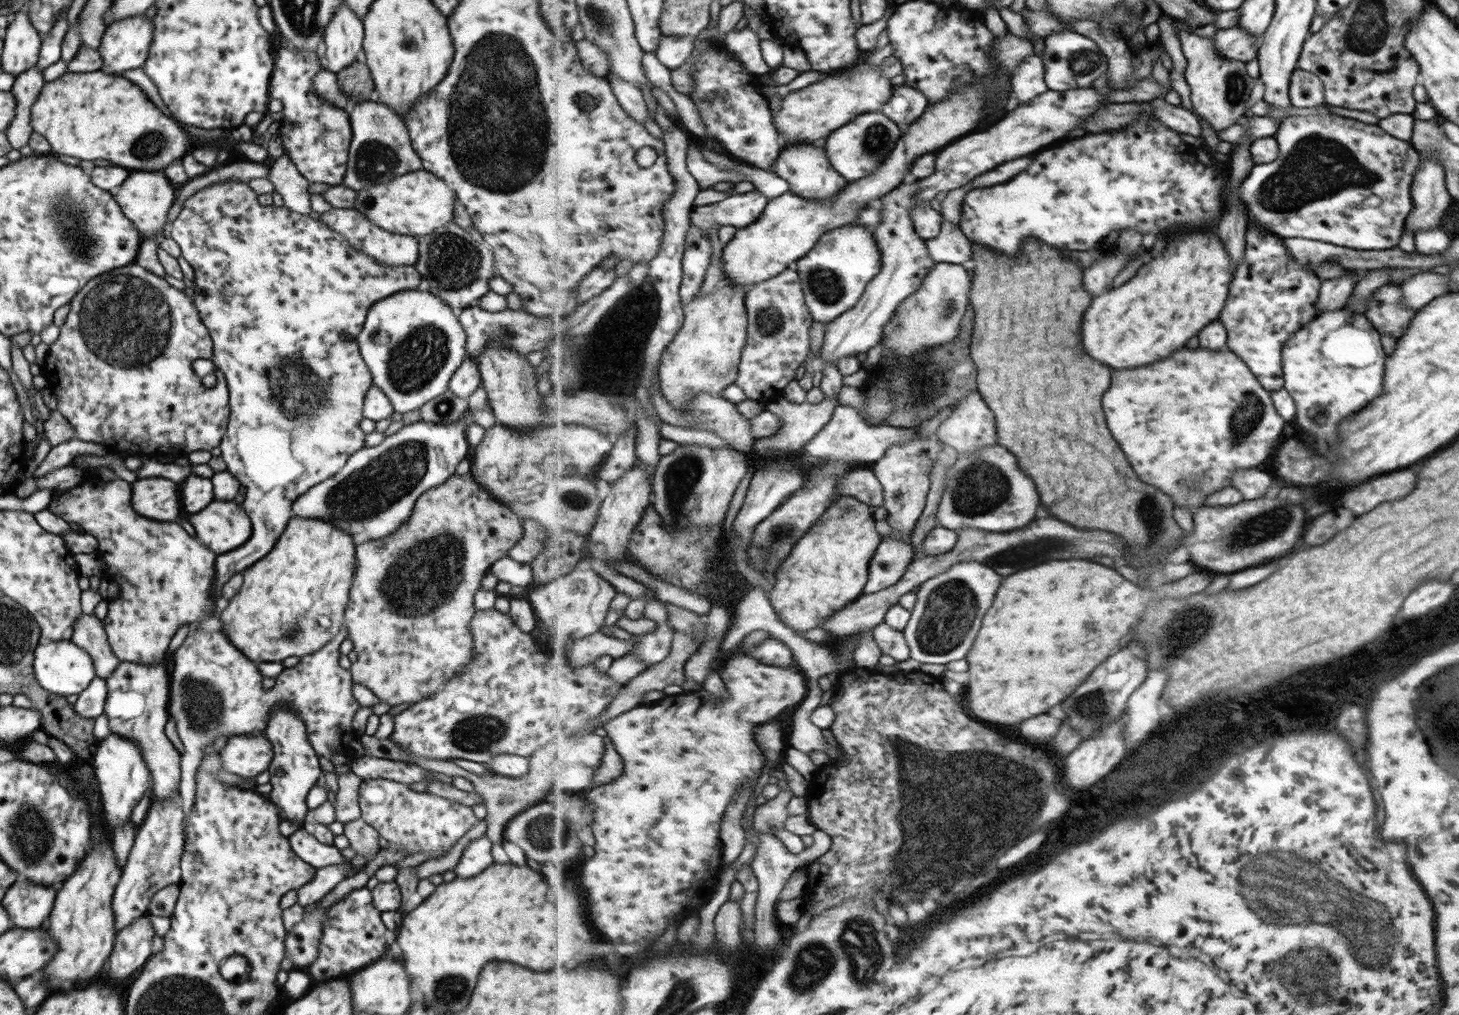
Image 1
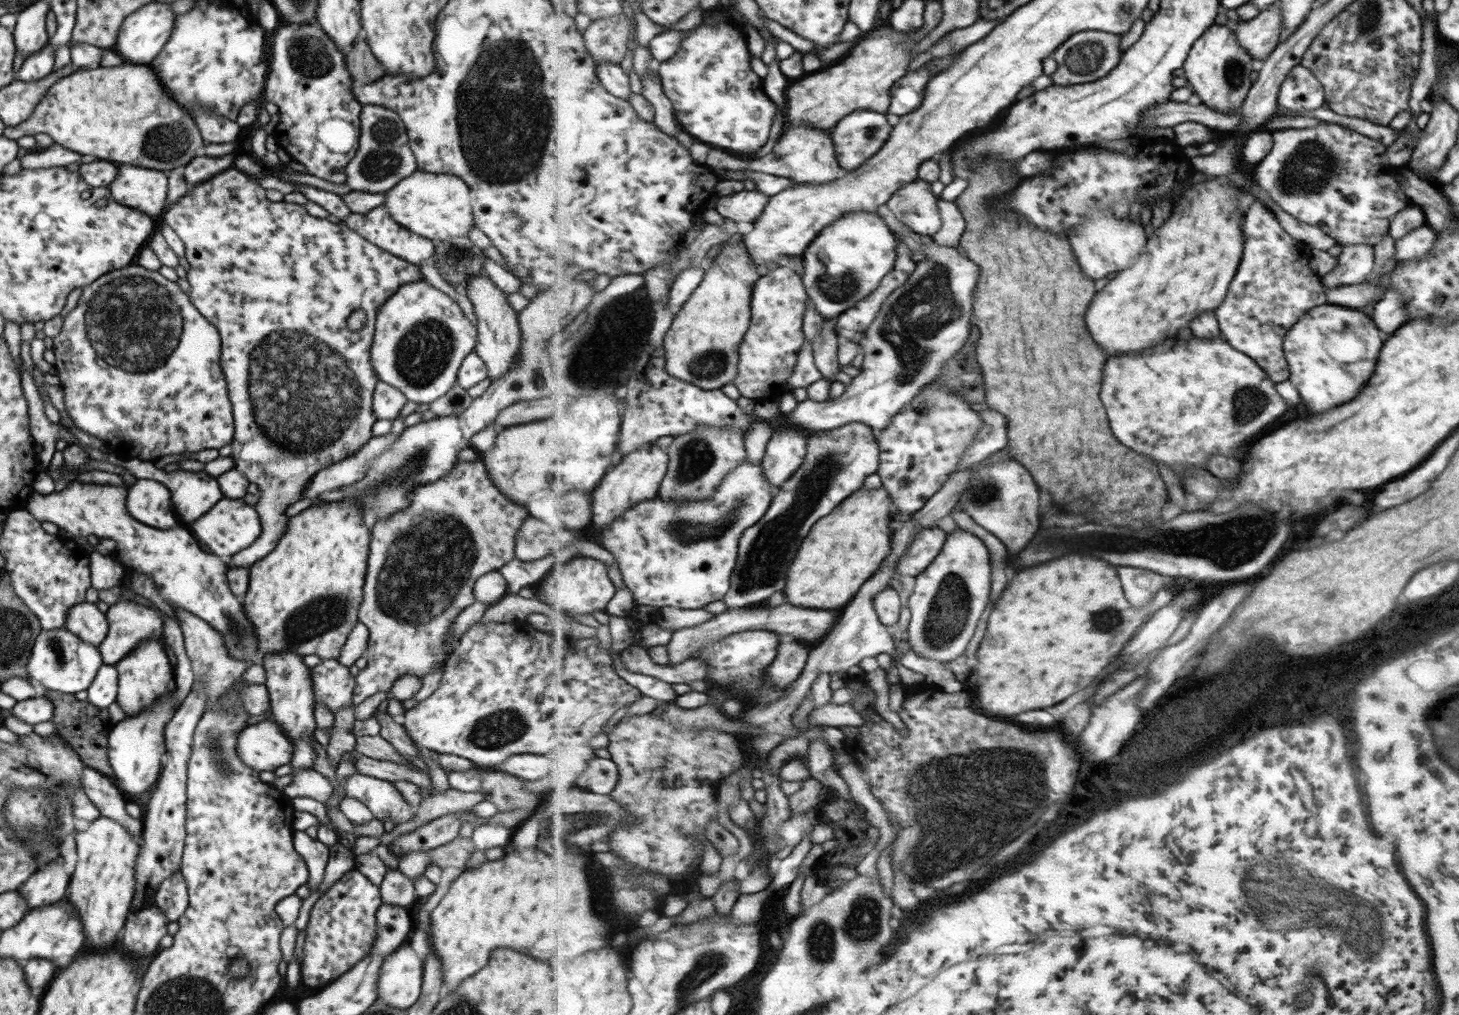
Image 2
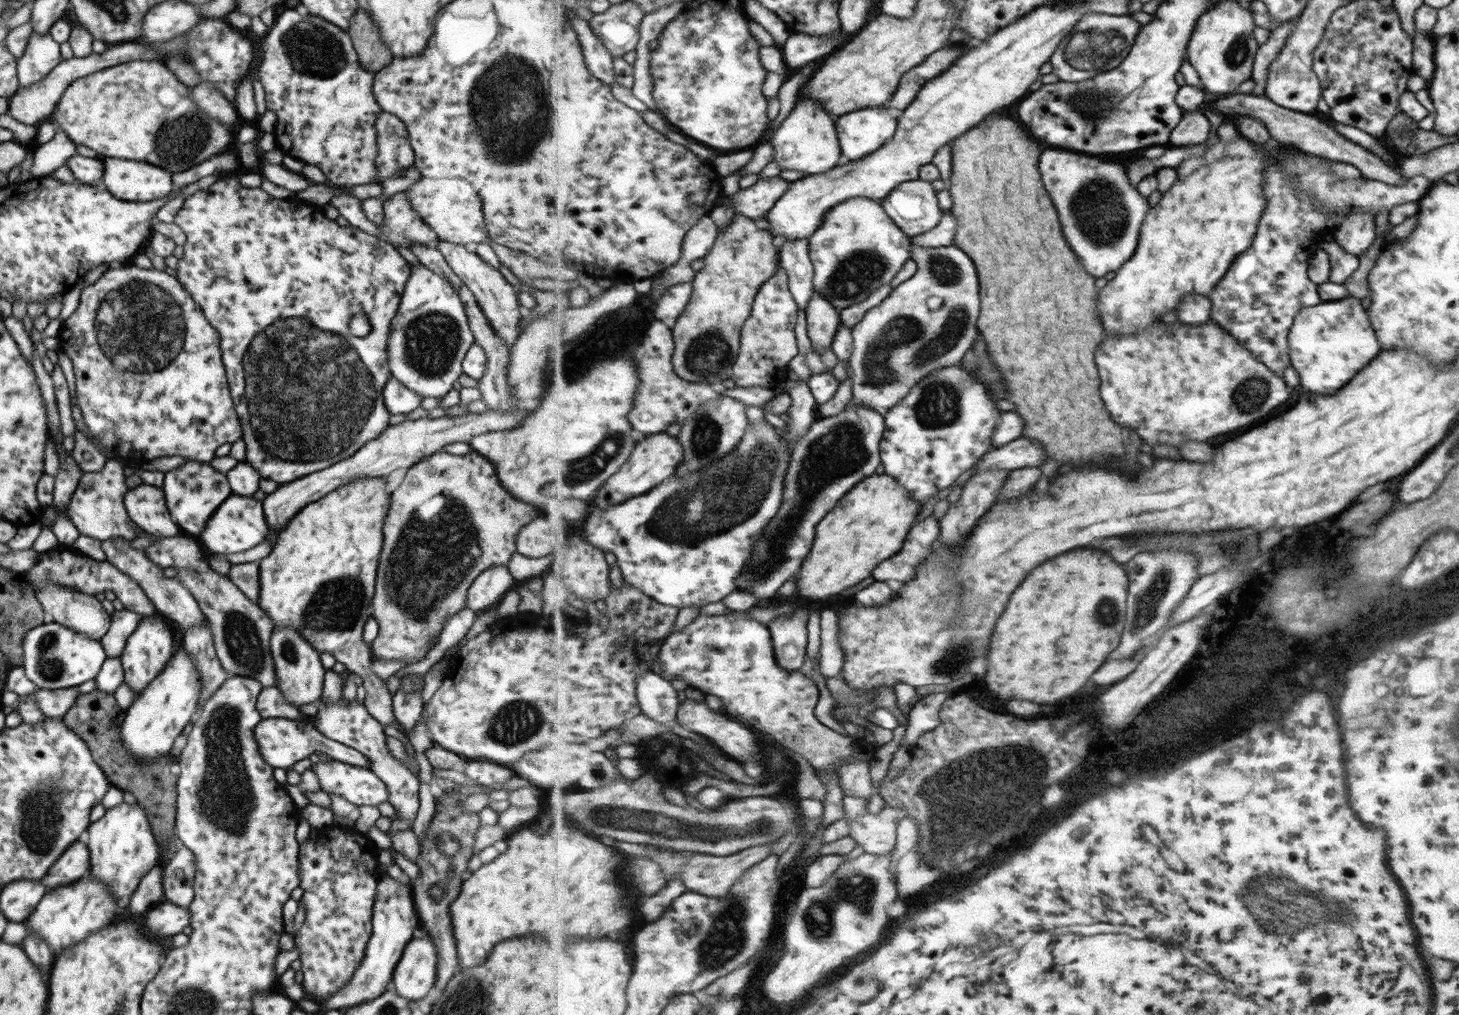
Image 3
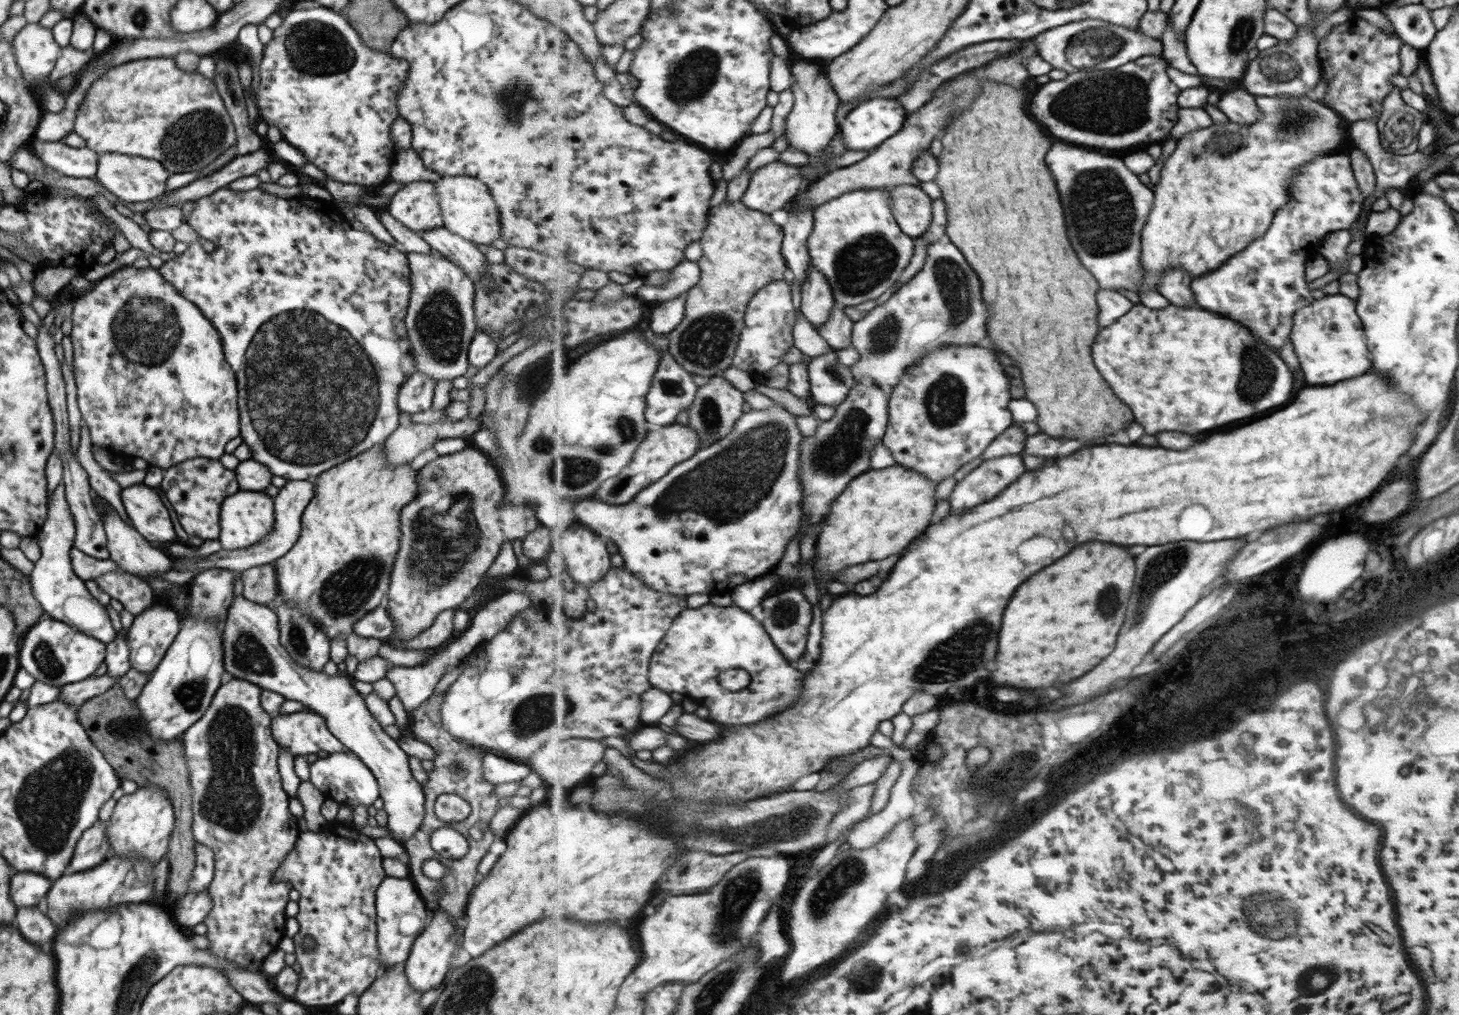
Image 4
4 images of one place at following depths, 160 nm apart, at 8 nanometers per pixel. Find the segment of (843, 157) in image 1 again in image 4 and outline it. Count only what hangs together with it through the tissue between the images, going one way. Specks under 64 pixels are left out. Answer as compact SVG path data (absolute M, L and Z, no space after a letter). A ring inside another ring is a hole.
M875 97L875 100L869 100L867 104L860 103L840 123L846 147L848 150L867 150L870 153L904 129L908 115L905 108L895 99Z

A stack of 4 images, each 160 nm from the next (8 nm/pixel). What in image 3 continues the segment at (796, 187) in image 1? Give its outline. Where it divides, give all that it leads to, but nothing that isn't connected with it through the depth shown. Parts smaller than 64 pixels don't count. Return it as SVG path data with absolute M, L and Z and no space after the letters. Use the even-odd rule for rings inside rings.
M798 95L793 110L791 110L782 122L770 141L775 152L773 161L778 163L781 171L800 170L806 172L806 176L820 175L829 173L830 170L833 170L837 165L845 162L840 145L840 137L838 130L836 129L836 122L831 118L831 115L832 114L826 109L826 106L823 103L820 103L817 99Z

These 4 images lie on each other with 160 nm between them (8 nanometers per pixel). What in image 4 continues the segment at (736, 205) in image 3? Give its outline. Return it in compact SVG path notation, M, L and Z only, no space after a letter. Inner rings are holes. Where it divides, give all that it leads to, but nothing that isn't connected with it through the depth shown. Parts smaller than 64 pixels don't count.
M777 160L759 167L743 195L745 206L767 214L786 209L803 190L805 178L800 167Z

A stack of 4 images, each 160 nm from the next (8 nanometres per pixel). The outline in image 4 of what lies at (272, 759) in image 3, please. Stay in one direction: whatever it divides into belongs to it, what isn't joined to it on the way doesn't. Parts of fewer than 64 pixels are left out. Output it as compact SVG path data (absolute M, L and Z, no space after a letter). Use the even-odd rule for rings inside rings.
M305 708L291 715L277 714L270 720L271 738L290 755L306 756L323 750L328 754L349 751L327 730L322 716Z

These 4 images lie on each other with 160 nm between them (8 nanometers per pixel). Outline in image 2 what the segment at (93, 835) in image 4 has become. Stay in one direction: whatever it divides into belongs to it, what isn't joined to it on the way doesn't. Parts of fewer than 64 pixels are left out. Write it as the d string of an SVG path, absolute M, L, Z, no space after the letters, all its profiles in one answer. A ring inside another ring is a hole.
M57 855L20 884L17 892L25 899L28 910L34 909L65 898L69 881L70 874L63 869L63 858Z

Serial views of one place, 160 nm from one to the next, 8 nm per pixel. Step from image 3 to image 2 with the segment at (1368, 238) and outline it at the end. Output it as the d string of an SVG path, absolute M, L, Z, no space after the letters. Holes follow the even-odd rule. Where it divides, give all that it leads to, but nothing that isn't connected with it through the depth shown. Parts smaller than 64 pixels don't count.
M1367 243L1340 245L1337 266L1321 277L1325 289L1367 282L1374 266L1374 250Z

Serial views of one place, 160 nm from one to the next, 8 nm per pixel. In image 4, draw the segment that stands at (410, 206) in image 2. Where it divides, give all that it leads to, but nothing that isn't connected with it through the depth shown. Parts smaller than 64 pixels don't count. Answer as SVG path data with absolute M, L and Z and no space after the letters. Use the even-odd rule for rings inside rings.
M447 175L433 184L441 209L443 227L475 245L486 246L500 238L498 208L488 186L469 175Z

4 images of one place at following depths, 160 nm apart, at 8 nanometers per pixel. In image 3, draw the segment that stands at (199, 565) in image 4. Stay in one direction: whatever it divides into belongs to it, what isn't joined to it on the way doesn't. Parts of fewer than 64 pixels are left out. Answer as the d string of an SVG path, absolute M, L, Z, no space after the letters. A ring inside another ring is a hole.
M530 406L516 408L516 410L487 409L479 414L467 412L464 415L453 417L445 415L433 419L428 417L417 420L404 419L396 425L388 425L379 436L366 442L353 456L349 456L323 470L307 474L299 480L280 484L273 492L266 494L262 500L266 527L268 528L266 539L270 540L270 546L273 547L277 542L278 535L286 527L288 520L291 520L305 505L320 499L329 491L335 490L339 485L361 477L382 477L391 474L393 470L409 469L423 458L440 452L442 446L446 444L453 444L453 442L467 443L472 436L477 434L515 428L529 414L529 410Z

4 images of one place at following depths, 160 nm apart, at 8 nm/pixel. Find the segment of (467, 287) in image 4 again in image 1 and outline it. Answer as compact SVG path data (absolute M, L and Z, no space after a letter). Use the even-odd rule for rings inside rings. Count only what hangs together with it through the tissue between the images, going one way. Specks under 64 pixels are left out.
M416 288L400 290L374 302L367 309L356 342L361 360L370 372L372 385L377 386L391 403L392 409L401 414L415 410L439 394L445 393L449 379L466 358L465 332L458 322L456 312L437 298L437 295L429 291L418 291ZM381 332L387 336L387 340L375 342L375 336Z

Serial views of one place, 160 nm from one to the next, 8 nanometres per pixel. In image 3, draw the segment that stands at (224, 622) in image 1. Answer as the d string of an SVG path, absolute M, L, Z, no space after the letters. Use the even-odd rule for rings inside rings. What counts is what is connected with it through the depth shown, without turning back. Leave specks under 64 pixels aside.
M382 477L373 478L358 478L351 482L339 485L335 490L329 491L325 496L322 496L316 501L305 505L291 520L288 520L286 527L278 535L277 542L274 544L270 553L258 561L259 567L259 599L257 599L257 606L264 610L271 619L273 629L277 627L291 627L295 629L318 653L330 652L337 662L344 664L345 670L359 676L362 680L362 686L365 689L365 697L362 702L365 710L382 725L393 724L395 721L392 713L392 695L385 687L385 681L380 679L371 670L371 661L373 660L370 645L364 641L362 637L362 626L370 617L371 612L371 598L373 597L375 577L377 570L377 563L379 560L379 553L382 549L383 535L382 524L384 524L385 515L388 513L390 505L390 494L385 492L385 480Z

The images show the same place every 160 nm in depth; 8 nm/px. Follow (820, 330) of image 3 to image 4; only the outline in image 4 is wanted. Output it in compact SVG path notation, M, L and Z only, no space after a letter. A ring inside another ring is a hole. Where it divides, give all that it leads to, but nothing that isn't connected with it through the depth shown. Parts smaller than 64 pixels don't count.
M811 262L802 284L802 308L805 318L817 330L829 322L836 298L828 278Z

